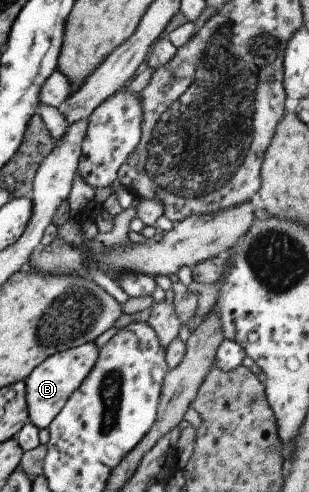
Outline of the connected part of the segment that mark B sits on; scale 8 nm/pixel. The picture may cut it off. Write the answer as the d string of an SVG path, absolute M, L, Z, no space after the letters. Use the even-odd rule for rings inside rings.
M86 342L75 348L68 348L56 352L47 360L44 360L26 378L26 403L28 404L29 421L38 429L46 429L56 419L56 416L64 409L68 398L80 386L86 376L92 372L92 368L98 362L100 348L96 342Z

